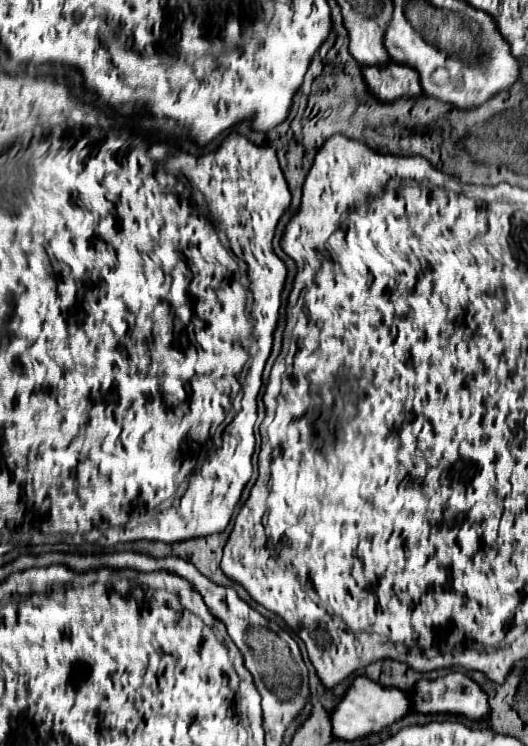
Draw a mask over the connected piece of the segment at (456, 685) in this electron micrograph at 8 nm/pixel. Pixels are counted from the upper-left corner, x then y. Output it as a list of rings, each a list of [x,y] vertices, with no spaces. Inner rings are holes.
[[[451,672],[437,680],[423,678],[421,682],[417,682],[413,690],[413,706],[415,706],[415,712],[423,712],[423,714],[449,712],[449,714],[463,714],[465,718],[471,718],[471,720],[483,720],[491,716],[489,696],[483,692],[483,688],[477,682],[473,682],[469,676],[459,672]]]

